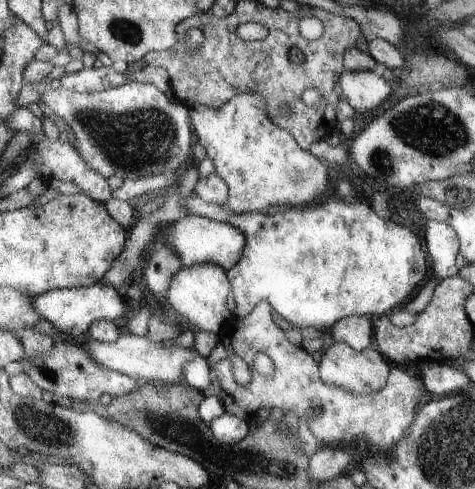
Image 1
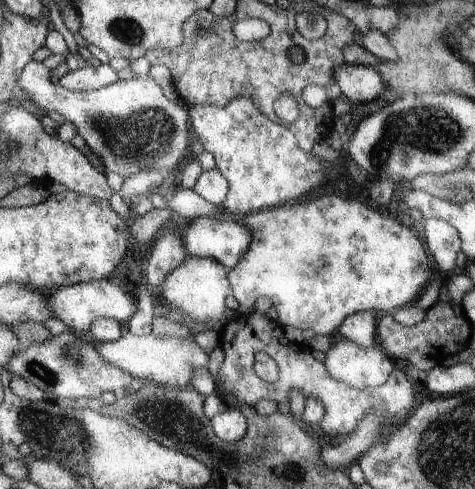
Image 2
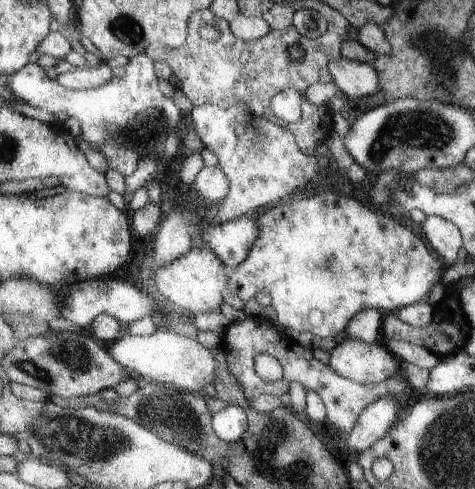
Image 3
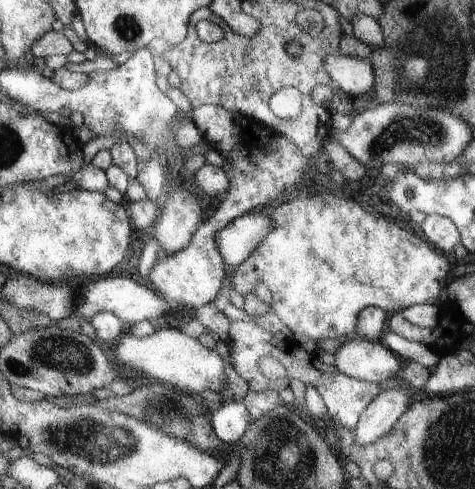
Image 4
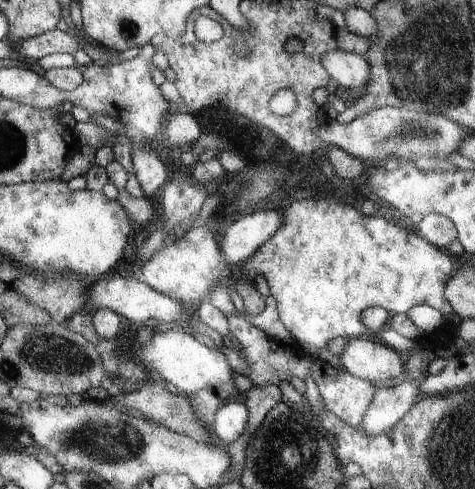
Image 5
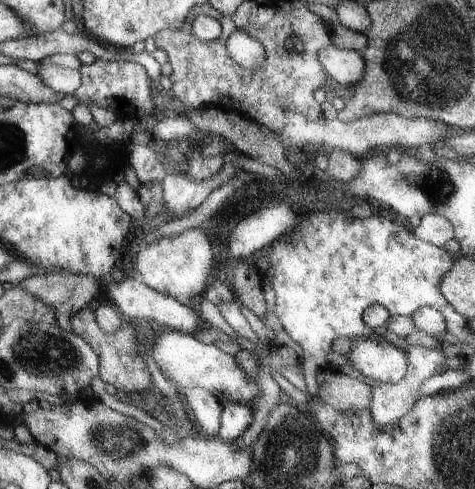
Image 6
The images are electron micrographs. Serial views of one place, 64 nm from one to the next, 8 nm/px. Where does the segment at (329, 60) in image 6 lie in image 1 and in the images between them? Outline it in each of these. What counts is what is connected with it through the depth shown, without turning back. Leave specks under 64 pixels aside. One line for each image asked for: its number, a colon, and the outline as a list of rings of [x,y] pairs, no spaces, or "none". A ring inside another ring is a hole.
1: [[[343,70],[337,84],[345,100],[355,110],[367,110],[377,106],[391,90],[389,84],[381,78],[379,70],[363,70],[363,72]]]
2: [[[341,62],[333,68],[333,82],[339,86],[341,96],[353,106],[369,102],[385,90],[379,72],[373,66],[353,66]]]
3: [[[339,56],[329,60],[327,70],[331,74],[331,82],[339,88],[339,94],[347,102],[375,94],[379,90],[377,72],[367,62],[355,62]]]
4: [[[331,54],[323,60],[325,72],[335,80],[337,92],[347,98],[357,98],[361,94],[367,94],[373,88],[375,74],[367,60],[343,56],[343,54]]]
5: [[[333,50],[321,54],[321,66],[341,86],[349,90],[363,90],[369,82],[369,64],[361,54]]]

